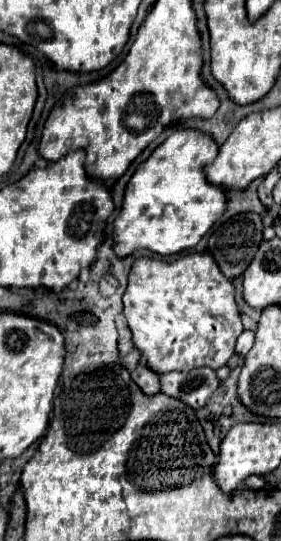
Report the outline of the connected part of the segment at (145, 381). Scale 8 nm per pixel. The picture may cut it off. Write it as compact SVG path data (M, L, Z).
M138 364L136 370L132 372L132 378L142 388L144 394L152 396L152 394L160 392L160 374L150 370L146 364Z

